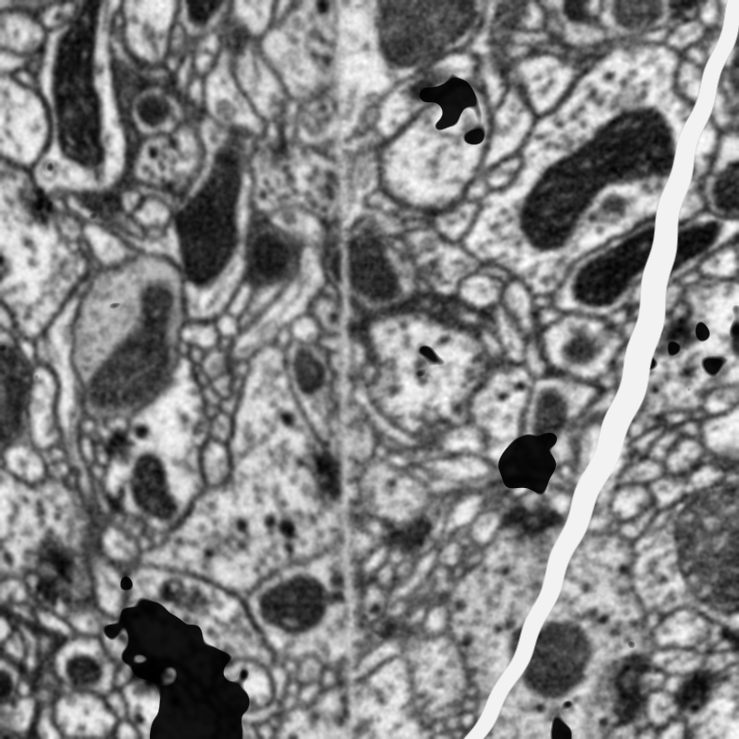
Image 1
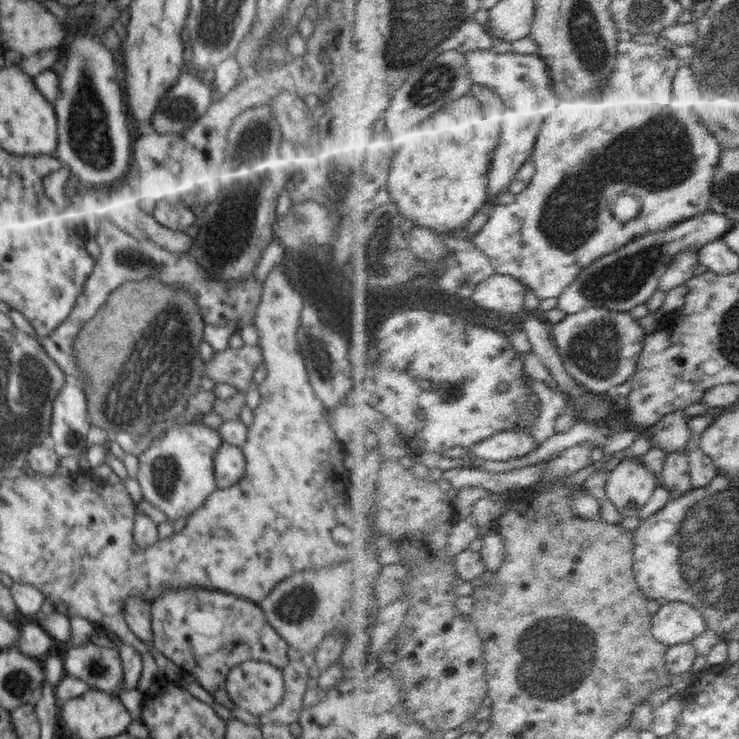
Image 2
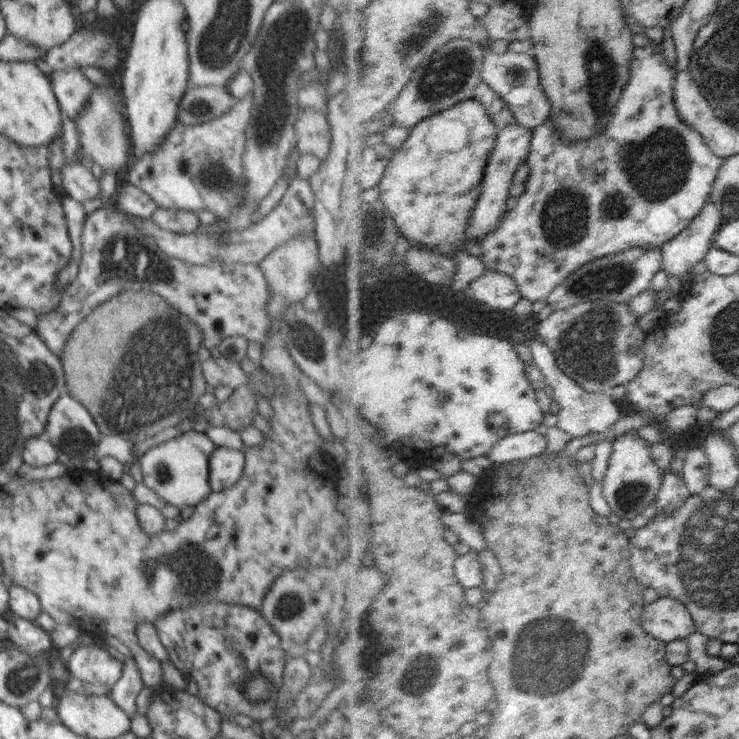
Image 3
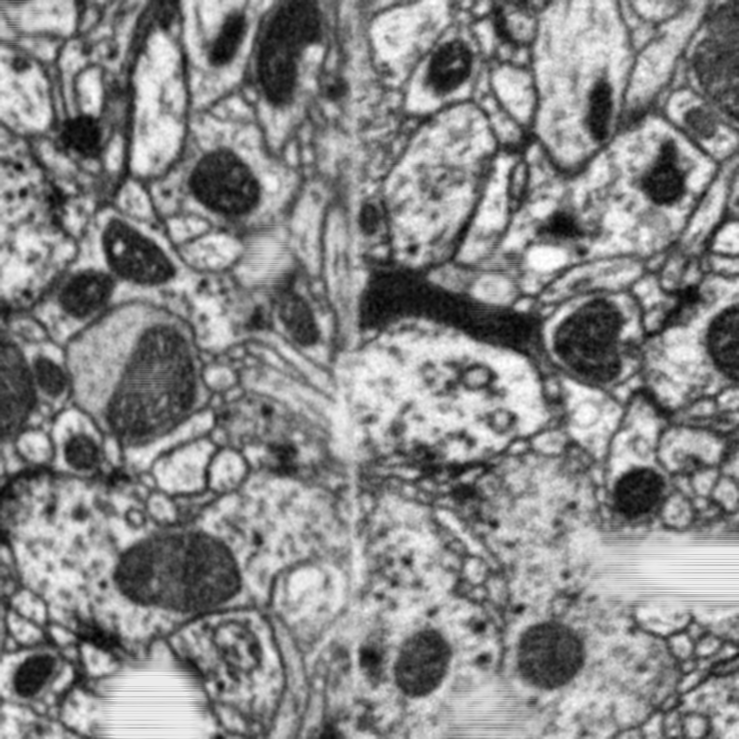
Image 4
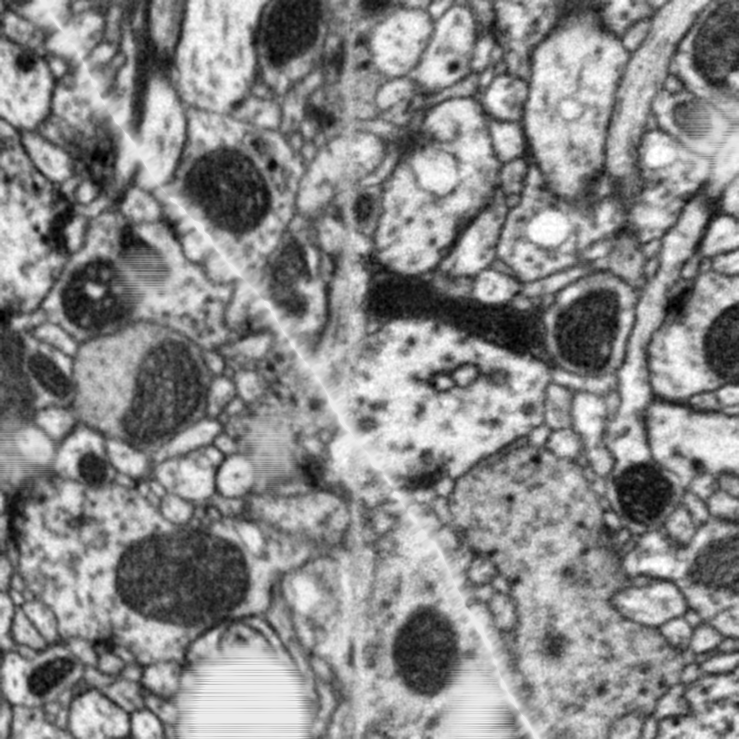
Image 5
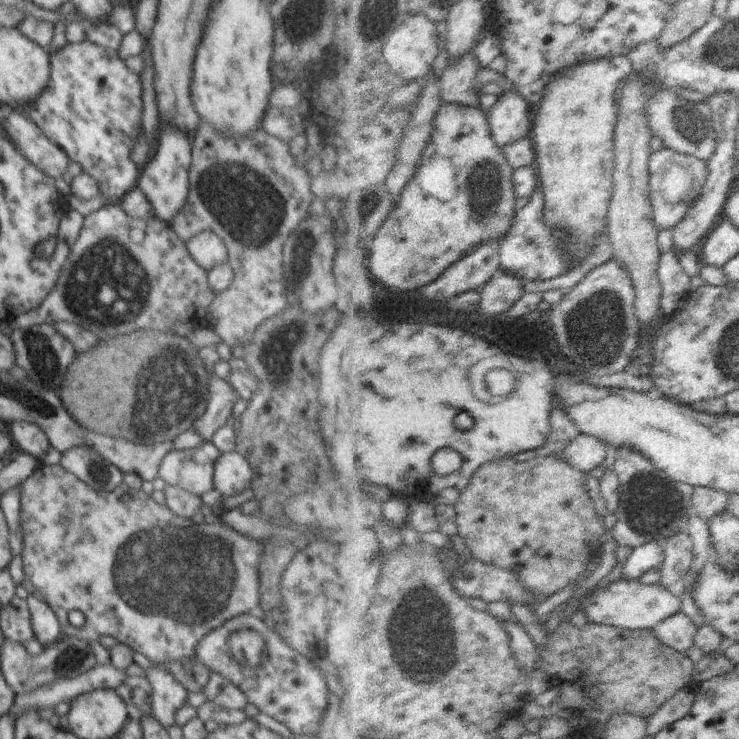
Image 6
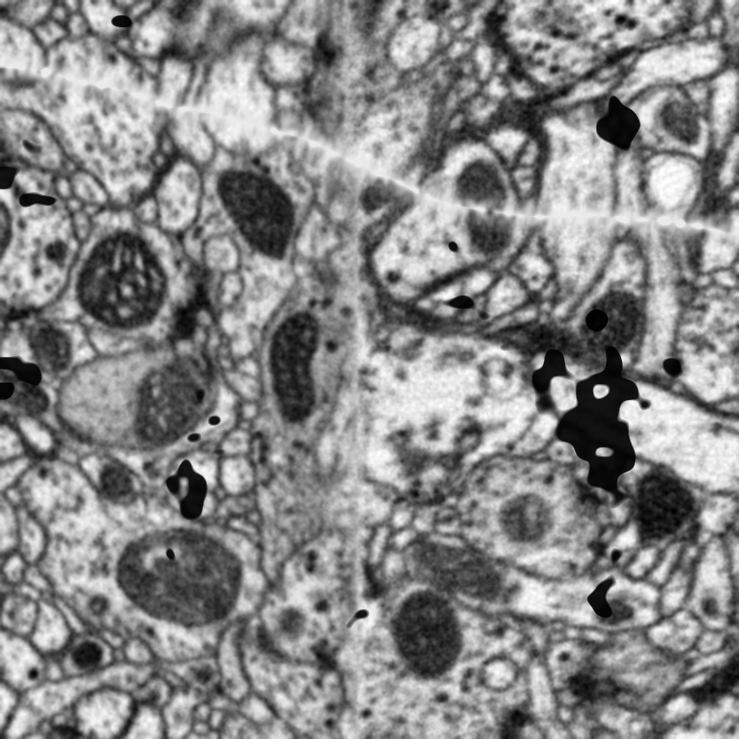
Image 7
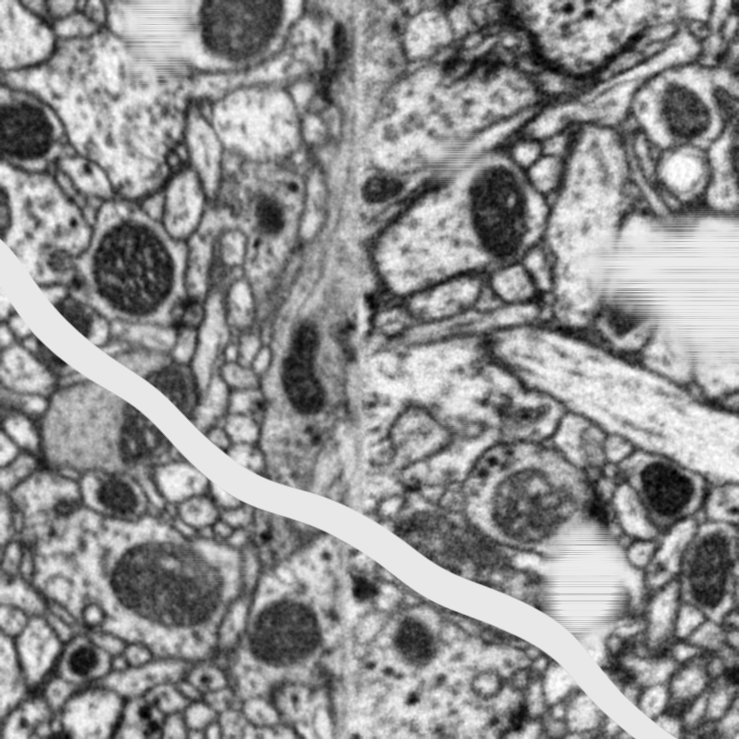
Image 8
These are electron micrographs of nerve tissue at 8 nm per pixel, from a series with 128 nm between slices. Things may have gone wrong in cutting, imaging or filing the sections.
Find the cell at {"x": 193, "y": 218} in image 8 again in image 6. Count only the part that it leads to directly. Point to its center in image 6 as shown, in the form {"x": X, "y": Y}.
{"x": 165, "y": 181}

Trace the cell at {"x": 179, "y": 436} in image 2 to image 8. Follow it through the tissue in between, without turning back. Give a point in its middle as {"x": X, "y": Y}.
{"x": 179, "y": 481}

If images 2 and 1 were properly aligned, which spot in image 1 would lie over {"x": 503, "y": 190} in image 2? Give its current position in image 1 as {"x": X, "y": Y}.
{"x": 490, "y": 188}

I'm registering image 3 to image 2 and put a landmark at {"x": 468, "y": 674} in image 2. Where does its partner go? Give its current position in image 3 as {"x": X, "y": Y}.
{"x": 463, "y": 675}

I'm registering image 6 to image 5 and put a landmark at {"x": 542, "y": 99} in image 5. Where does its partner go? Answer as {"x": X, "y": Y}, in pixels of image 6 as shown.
{"x": 545, "y": 104}

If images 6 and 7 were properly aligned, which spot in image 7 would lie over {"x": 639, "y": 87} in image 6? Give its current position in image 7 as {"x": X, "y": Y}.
{"x": 634, "y": 86}

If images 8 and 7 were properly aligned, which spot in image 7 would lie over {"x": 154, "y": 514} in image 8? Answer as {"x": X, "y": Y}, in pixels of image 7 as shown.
{"x": 166, "y": 505}

